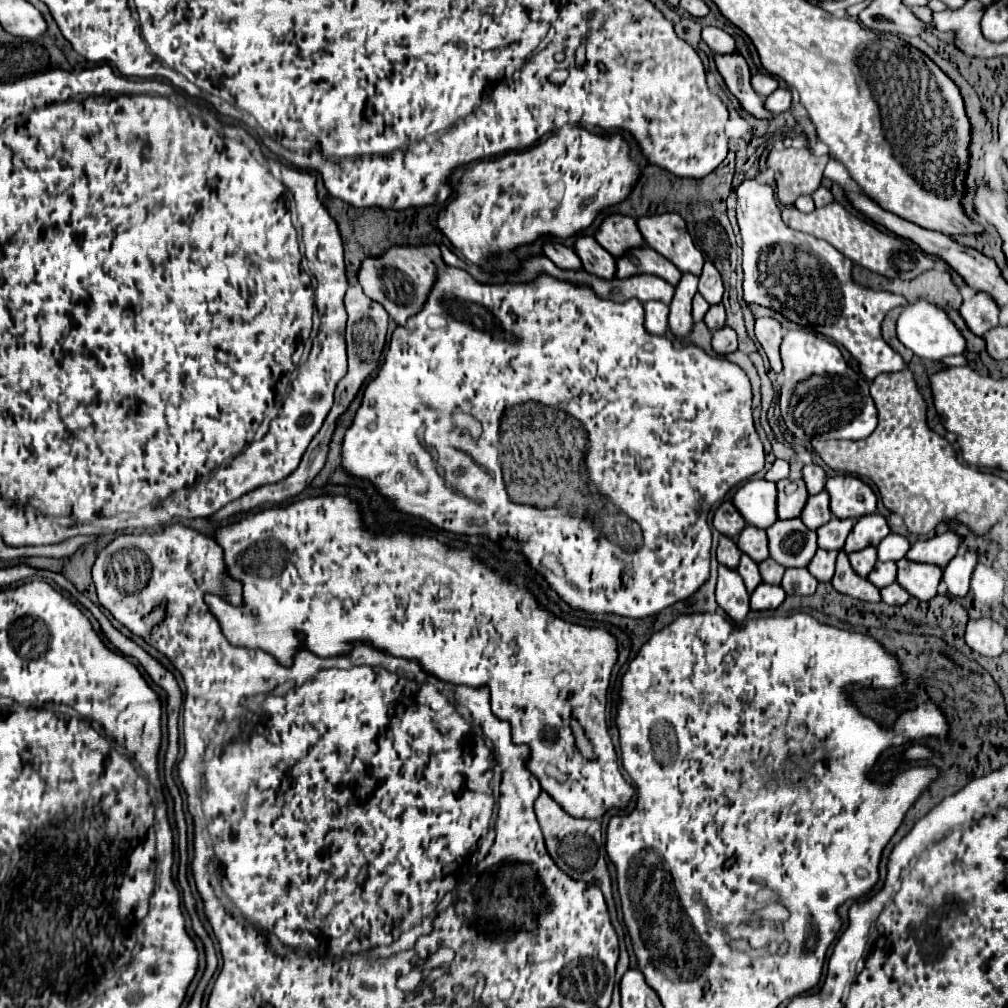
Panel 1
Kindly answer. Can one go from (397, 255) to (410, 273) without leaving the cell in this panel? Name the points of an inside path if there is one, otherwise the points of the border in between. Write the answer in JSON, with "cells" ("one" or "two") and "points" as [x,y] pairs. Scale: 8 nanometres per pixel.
{"cells":"one","points":[[402,265]]}

